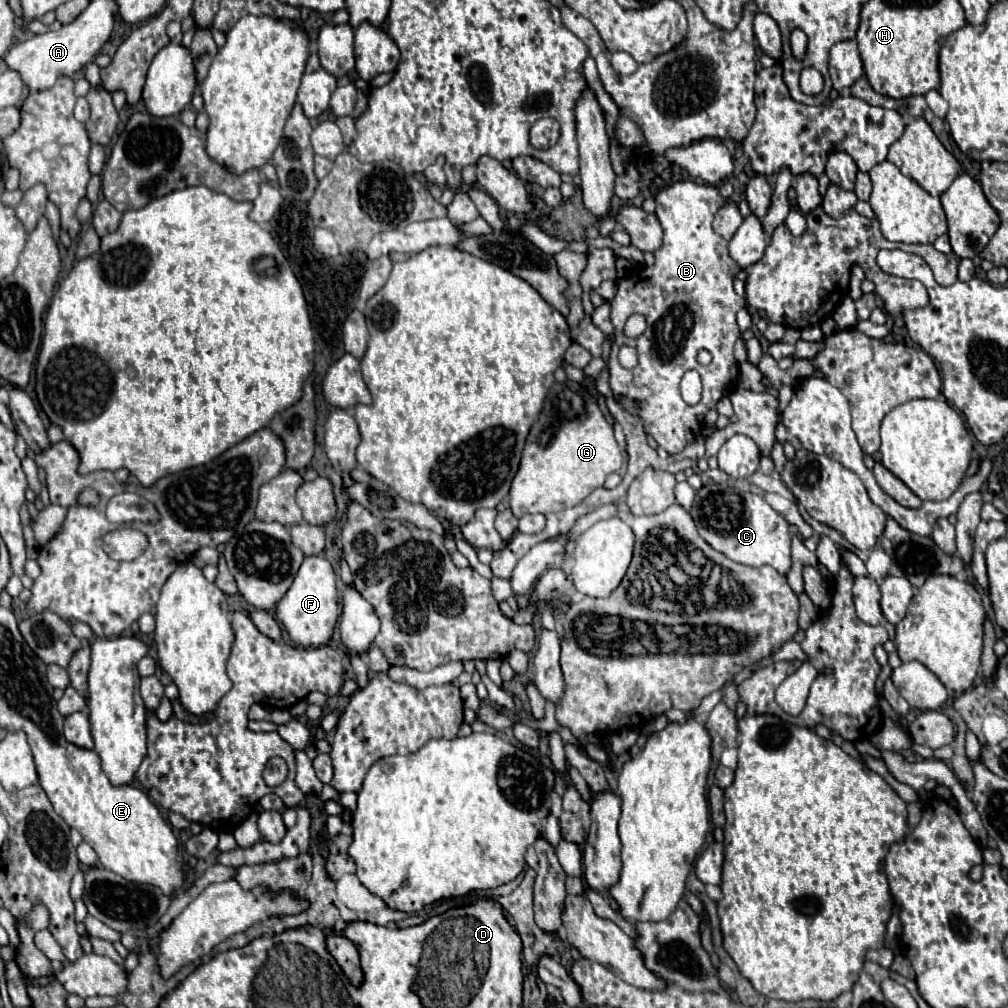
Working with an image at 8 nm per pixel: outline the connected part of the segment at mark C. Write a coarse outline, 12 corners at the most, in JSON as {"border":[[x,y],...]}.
{"border":[[729,483],[695,493],[699,535],[749,567],[791,569],[789,523]]}

